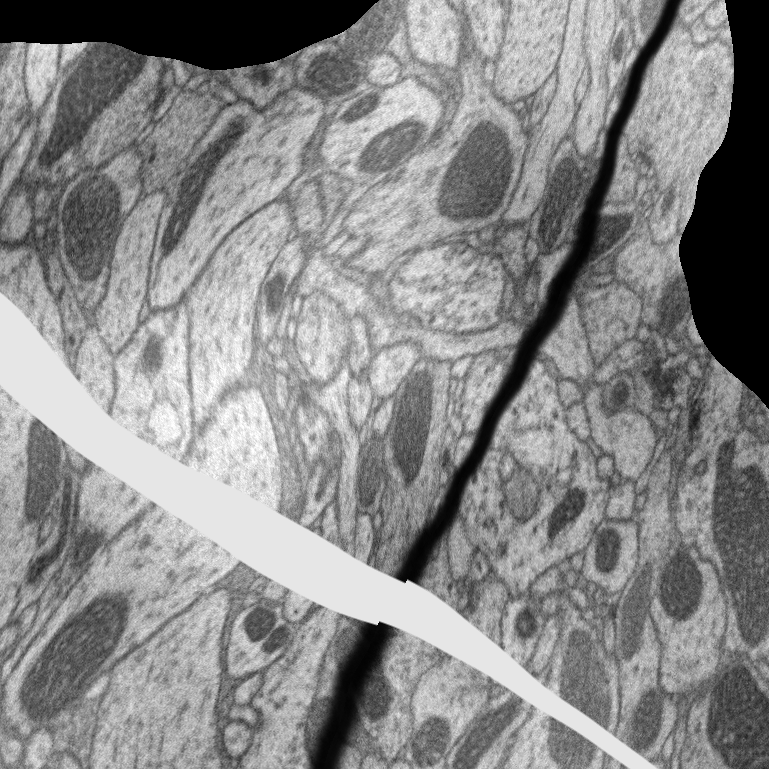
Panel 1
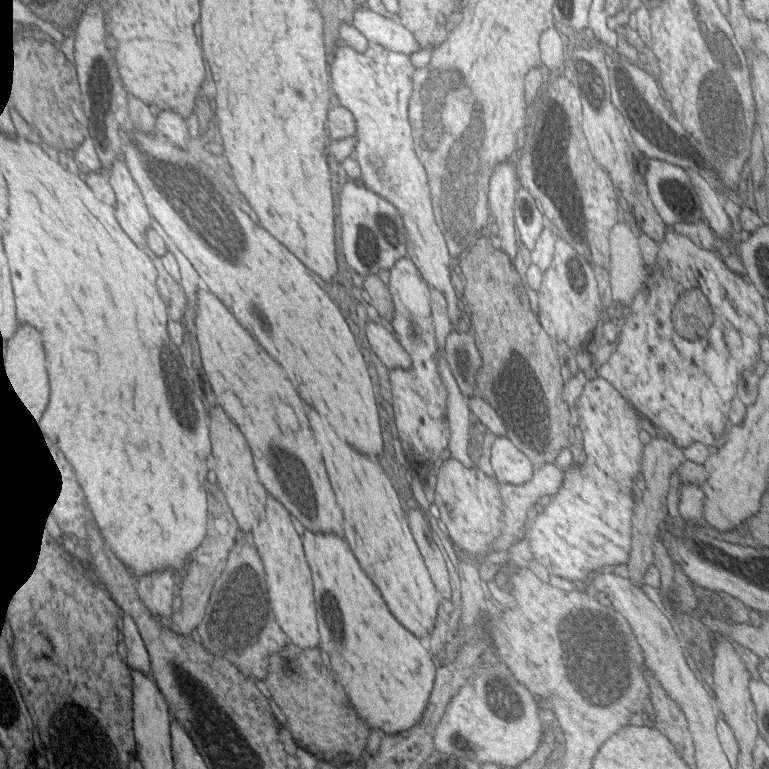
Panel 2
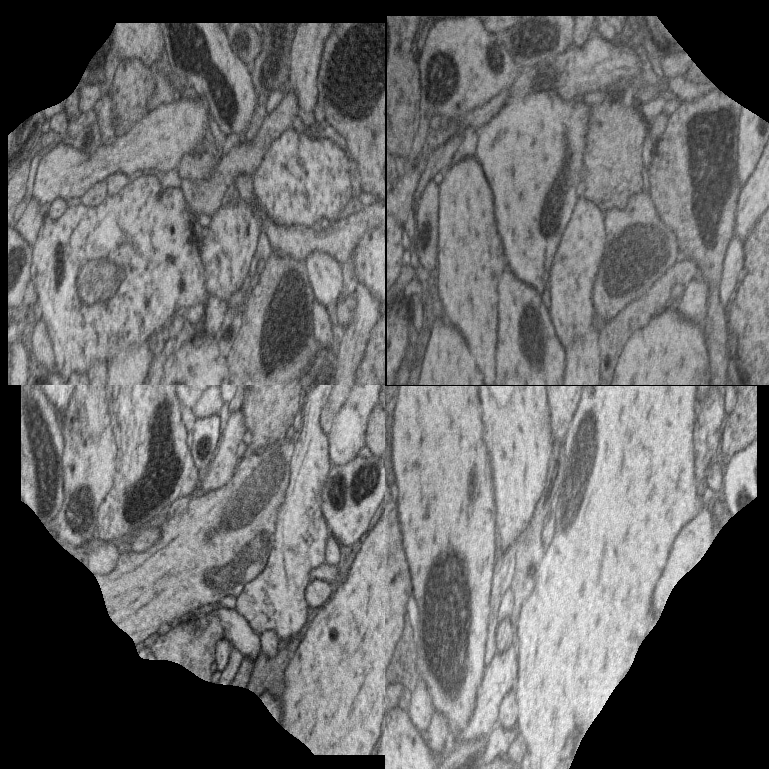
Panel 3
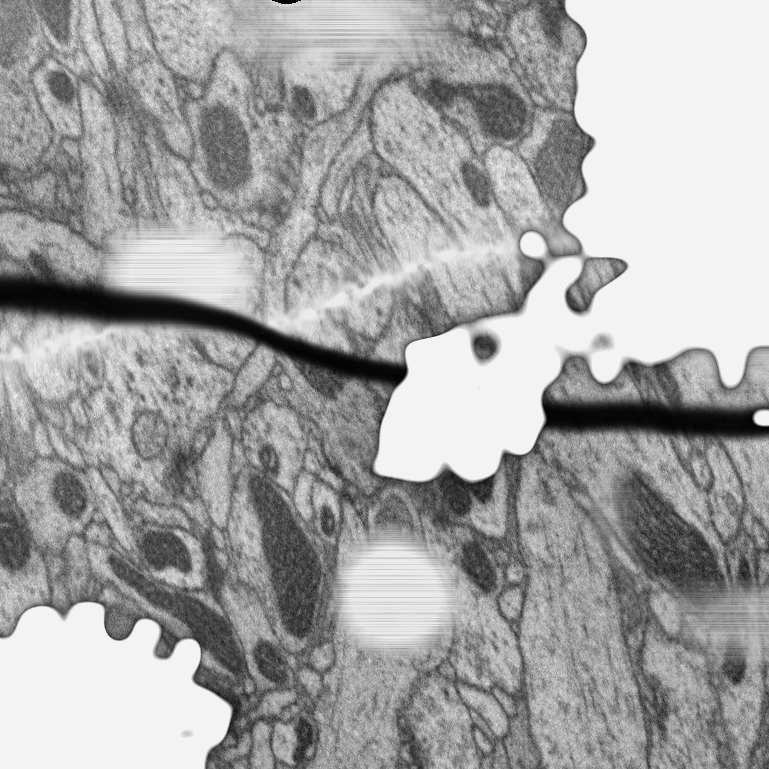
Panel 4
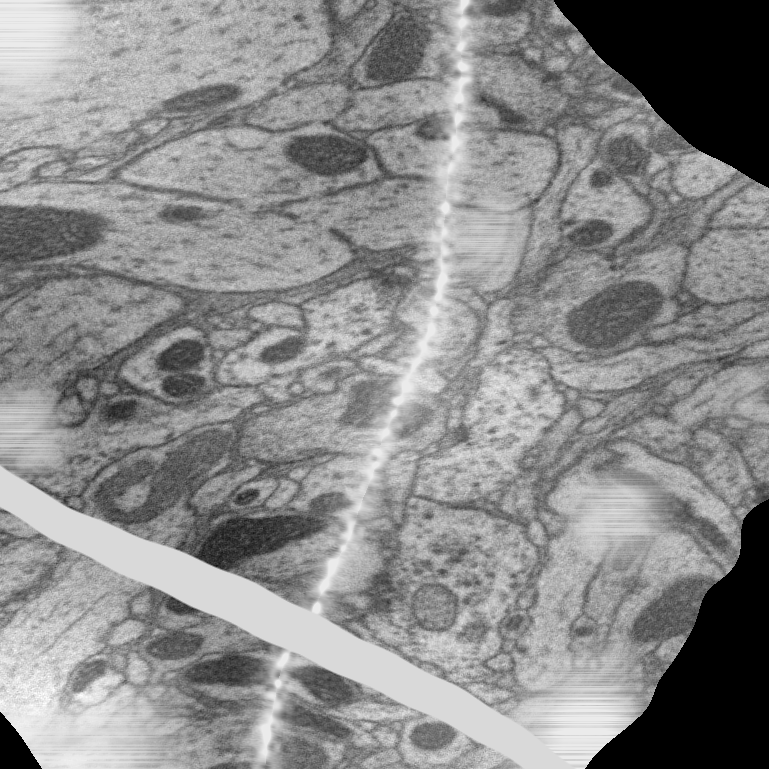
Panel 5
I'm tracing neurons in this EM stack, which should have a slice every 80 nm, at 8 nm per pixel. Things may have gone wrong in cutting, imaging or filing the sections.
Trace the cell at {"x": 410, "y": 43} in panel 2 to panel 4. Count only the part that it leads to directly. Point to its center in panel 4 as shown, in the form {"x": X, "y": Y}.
{"x": 483, "y": 703}

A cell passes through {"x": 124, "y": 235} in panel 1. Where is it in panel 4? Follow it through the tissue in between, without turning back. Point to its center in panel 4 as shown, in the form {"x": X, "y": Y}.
{"x": 518, "y": 191}

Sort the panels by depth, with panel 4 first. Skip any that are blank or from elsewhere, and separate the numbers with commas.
4, 5, 2, 3, 1

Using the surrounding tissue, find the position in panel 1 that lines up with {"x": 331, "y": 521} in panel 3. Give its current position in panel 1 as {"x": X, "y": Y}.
{"x": 271, "y": 659}

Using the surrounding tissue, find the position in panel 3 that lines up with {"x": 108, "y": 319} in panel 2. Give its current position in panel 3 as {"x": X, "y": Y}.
{"x": 593, "y": 575}

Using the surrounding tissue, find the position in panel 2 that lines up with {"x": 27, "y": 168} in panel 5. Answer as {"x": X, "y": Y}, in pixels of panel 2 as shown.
{"x": 142, "y": 224}

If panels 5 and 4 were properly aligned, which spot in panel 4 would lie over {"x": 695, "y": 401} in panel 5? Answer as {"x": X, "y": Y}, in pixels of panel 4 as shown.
{"x": 113, "y": 165}

